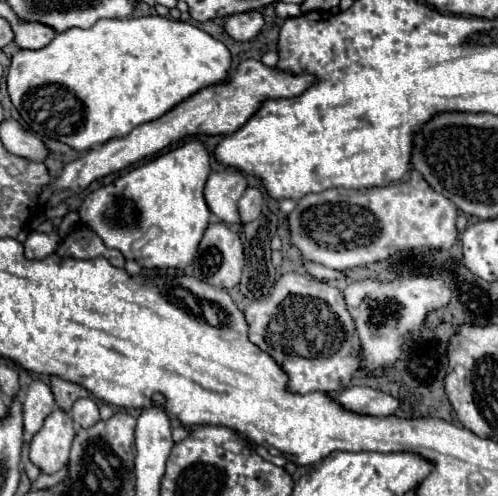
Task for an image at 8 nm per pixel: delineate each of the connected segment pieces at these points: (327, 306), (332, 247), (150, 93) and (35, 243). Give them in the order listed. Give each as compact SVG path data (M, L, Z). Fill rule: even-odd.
M295 272L283 274L271 288L269 296L265 300L255 300L247 304L243 314L249 324L249 340L255 346L259 346L263 352L267 352L283 368L283 372L289 378L287 388L295 394L341 392L349 384L353 372L357 372L359 368L359 340L355 336L357 332L355 332L353 318L345 308L345 300L341 292L327 282L315 280L311 276L301 276Z
M411 172L409 180L381 188L331 188L303 196L293 212L289 212L287 222L291 242L299 248L303 258L327 268L349 270L385 260L405 250L449 250L455 244L457 212L457 206L449 198L433 192L423 176Z
M141 16L141 18L125 18L125 20L119 20L119 18L107 20L107 18L103 18L103 20L97 20L91 28L71 28L71 30L63 32L63 34L57 34L51 40L51 44L45 46L45 48L41 48L41 50L19 50L13 56L11 66L9 66L7 88L9 88L9 96L11 96L13 106L19 110L21 118L29 124L29 128L35 134L47 136L47 138L55 136L59 142L63 142L63 144L71 146L73 150L81 152L81 150L89 150L89 148L93 148L97 144L105 144L111 138L123 138L135 126L161 118L165 112L169 112L171 108L175 108L179 102L187 100L189 96L193 96L201 88L227 82L229 68L231 68L231 52L227 50L227 46L223 42L215 40L213 36L209 36L205 30L193 26L193 24L187 24L187 22L181 22L181 20L163 18L163 16Z
M31 232L25 240L25 258L29 260L43 260L49 254L53 254L57 250L57 246L61 244L61 238L57 232Z

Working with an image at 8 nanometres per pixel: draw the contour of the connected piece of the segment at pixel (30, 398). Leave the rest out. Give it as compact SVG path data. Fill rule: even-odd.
M33 380L31 386L27 388L25 400L23 400L25 430L31 434L39 432L41 424L45 422L45 416L49 416L49 412L53 412L53 408L57 408L57 404L53 400L51 388L41 380Z

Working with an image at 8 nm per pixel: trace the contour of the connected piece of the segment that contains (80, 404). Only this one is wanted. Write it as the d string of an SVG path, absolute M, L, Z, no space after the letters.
M79 398L73 408L69 410L69 416L81 426L81 428L89 428L99 420L99 408L95 404L93 398Z

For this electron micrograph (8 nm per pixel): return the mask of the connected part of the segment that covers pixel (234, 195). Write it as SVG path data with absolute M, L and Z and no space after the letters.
M239 170L213 172L205 184L205 202L209 210L225 224L239 224L237 200L247 188L245 176Z

